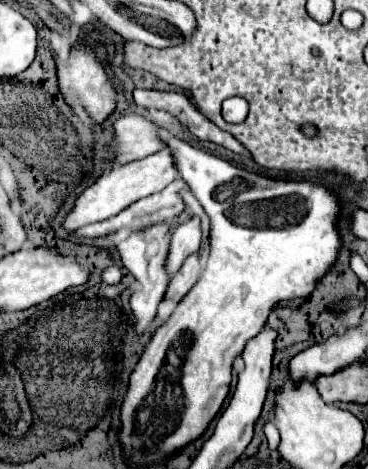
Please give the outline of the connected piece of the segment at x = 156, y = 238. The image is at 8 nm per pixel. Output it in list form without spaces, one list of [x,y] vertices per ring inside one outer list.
[[[166,220],[166,222],[154,224],[154,226],[142,228],[140,232],[130,234],[128,240],[118,242],[118,252],[122,256],[124,266],[134,274],[134,278],[140,284],[140,288],[136,288],[136,292],[130,298],[132,312],[138,320],[136,322],[136,332],[138,334],[142,334],[148,328],[148,324],[152,322],[152,318],[156,316],[156,308],[158,308],[160,300],[164,298],[168,282],[170,282],[170,276],[166,272],[166,256],[168,256],[168,250],[170,250],[170,226],[172,226],[172,220]]]

